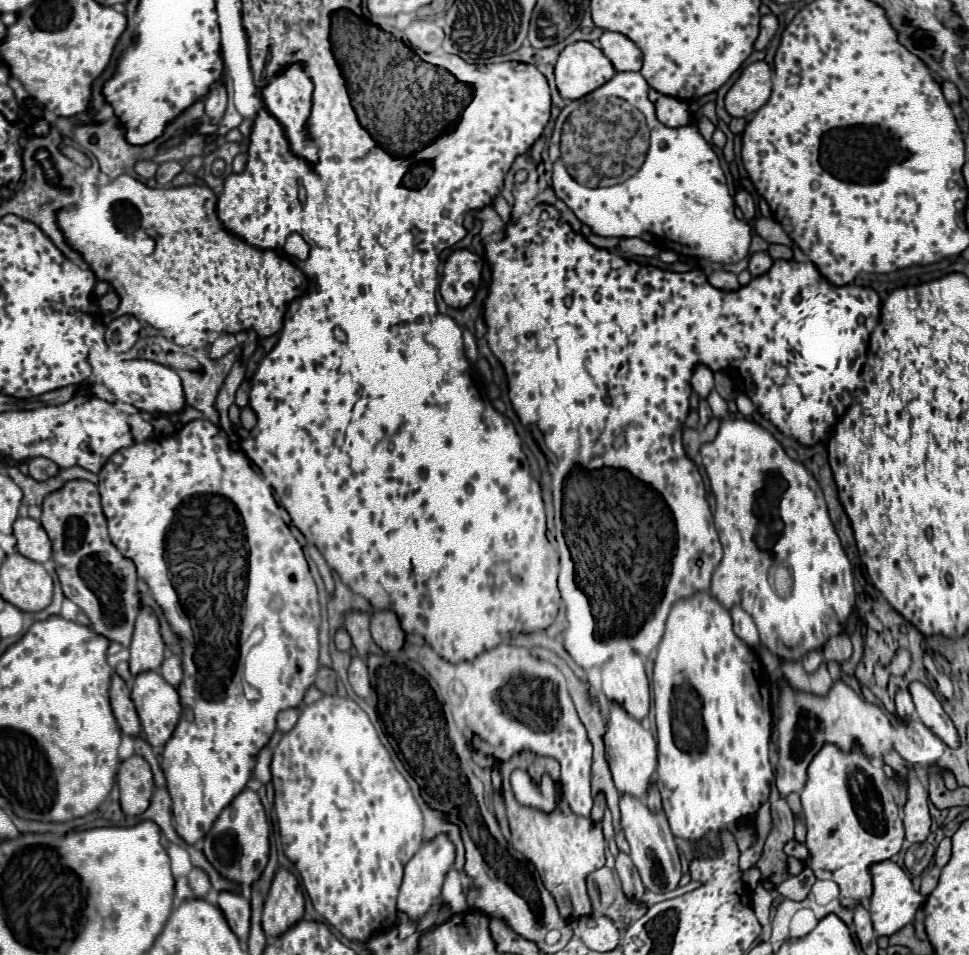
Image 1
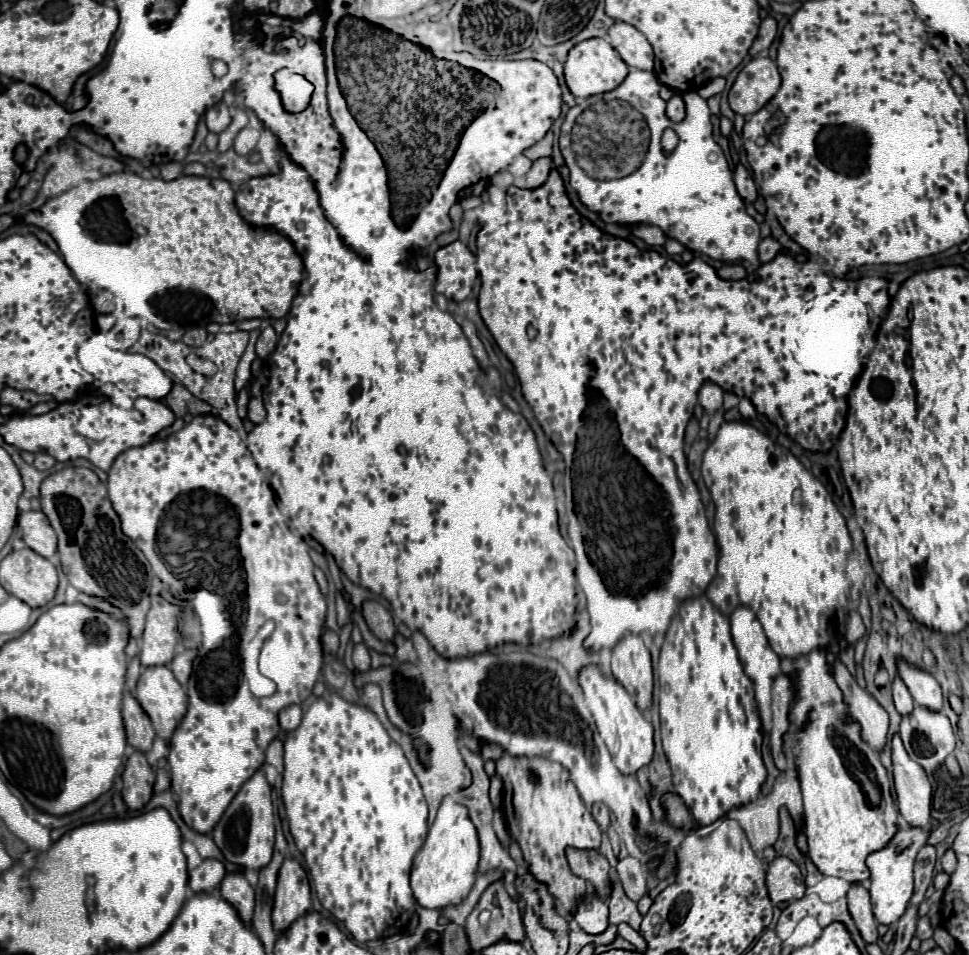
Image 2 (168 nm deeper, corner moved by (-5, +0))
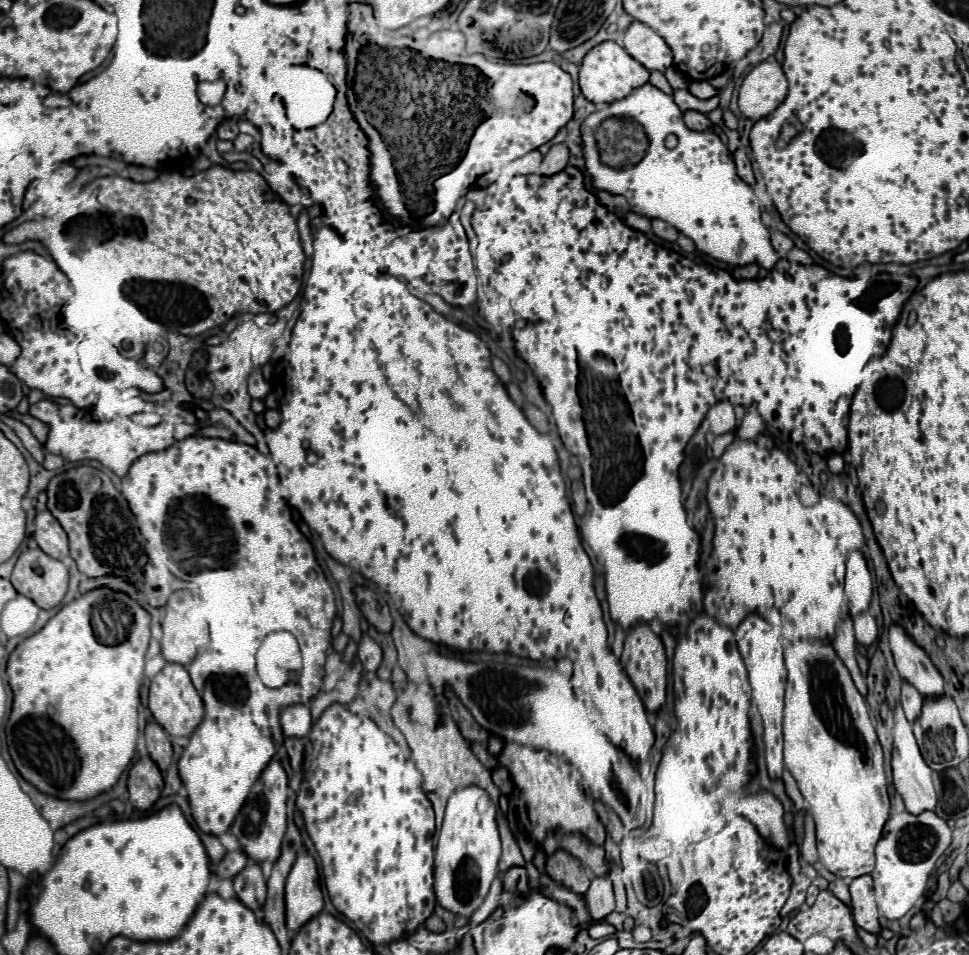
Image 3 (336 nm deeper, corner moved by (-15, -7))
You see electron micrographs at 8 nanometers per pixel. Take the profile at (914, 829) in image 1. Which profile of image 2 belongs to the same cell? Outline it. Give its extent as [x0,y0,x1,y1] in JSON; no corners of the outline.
[892,735,932,827]

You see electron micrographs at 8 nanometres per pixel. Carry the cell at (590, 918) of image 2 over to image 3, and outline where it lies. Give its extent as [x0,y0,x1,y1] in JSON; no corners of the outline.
[586,876,614,920]

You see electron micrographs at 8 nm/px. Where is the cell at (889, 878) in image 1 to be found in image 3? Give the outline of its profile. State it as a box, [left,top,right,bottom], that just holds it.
[872,812,952,920]

